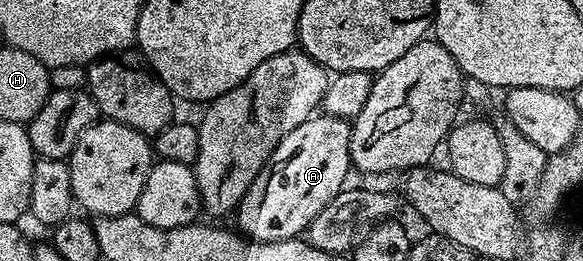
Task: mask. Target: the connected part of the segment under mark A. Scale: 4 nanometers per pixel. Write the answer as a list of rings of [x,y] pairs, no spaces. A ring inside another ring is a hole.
[[[320,112],[298,124],[298,128],[274,148],[258,176],[254,176],[254,184],[250,184],[246,196],[236,207],[234,219],[239,233],[254,242],[301,237],[322,208],[345,189],[348,170],[353,169],[351,139],[352,128],[346,118]]]

